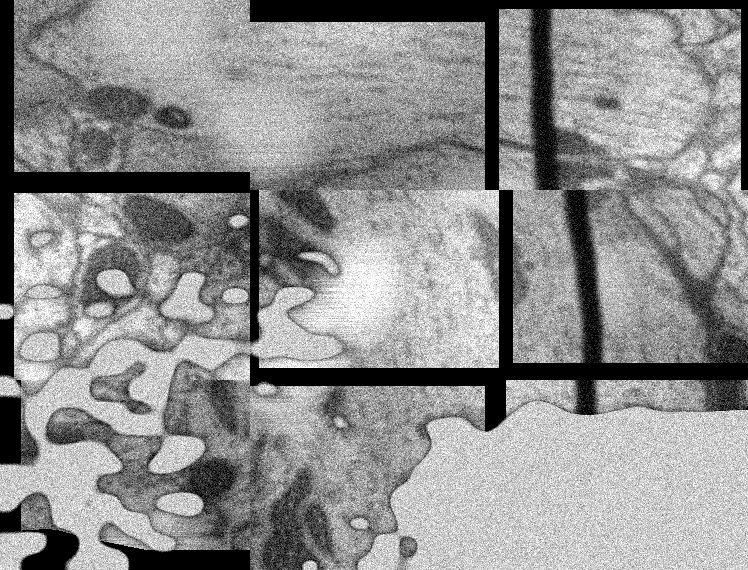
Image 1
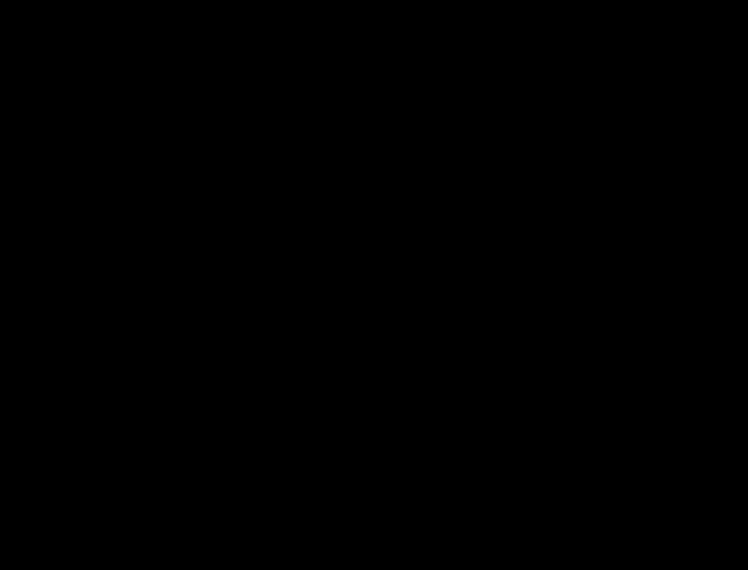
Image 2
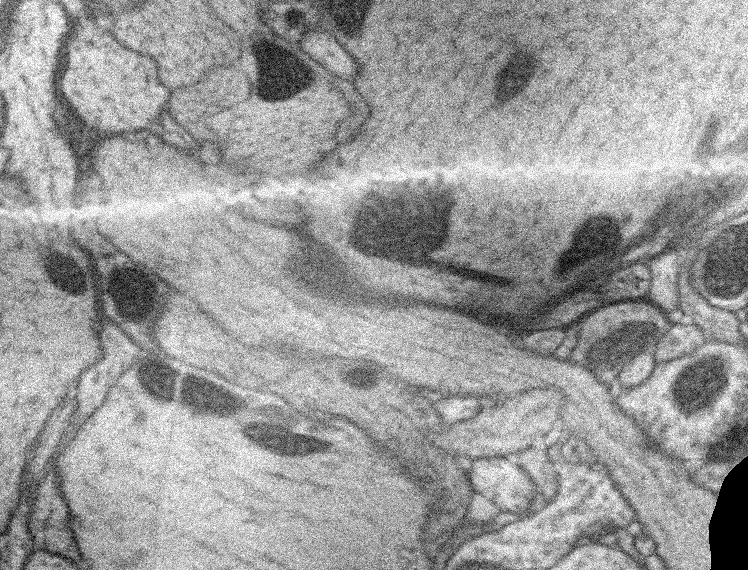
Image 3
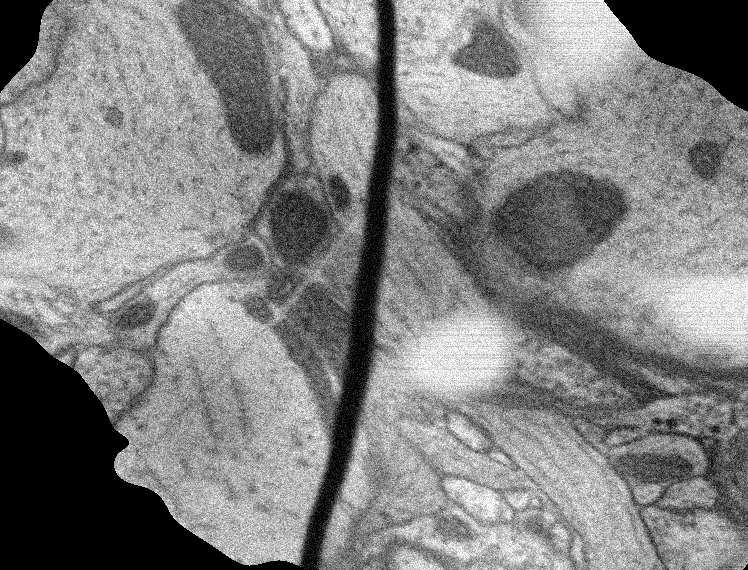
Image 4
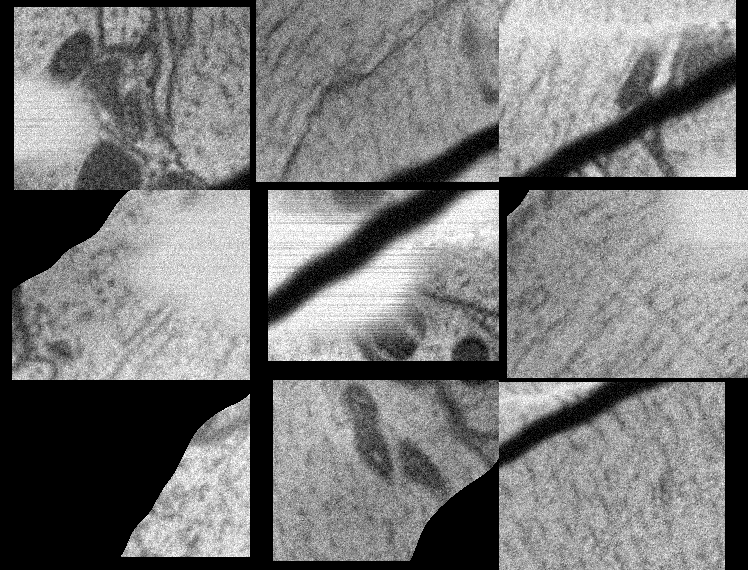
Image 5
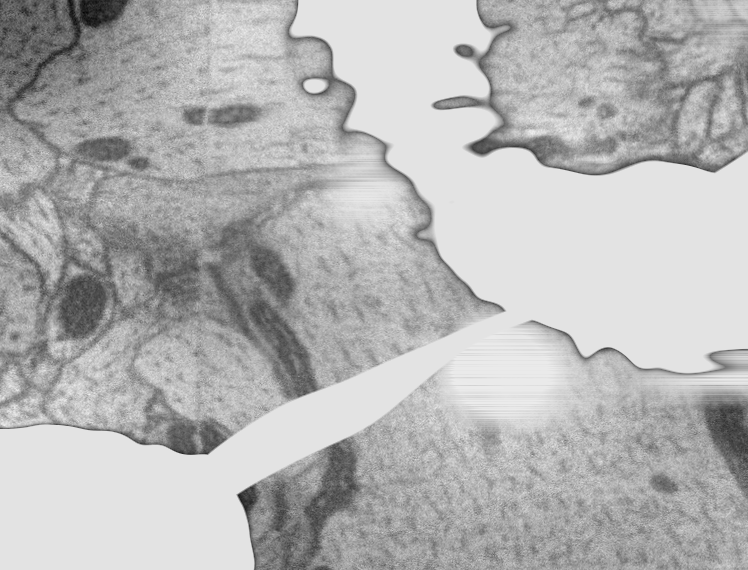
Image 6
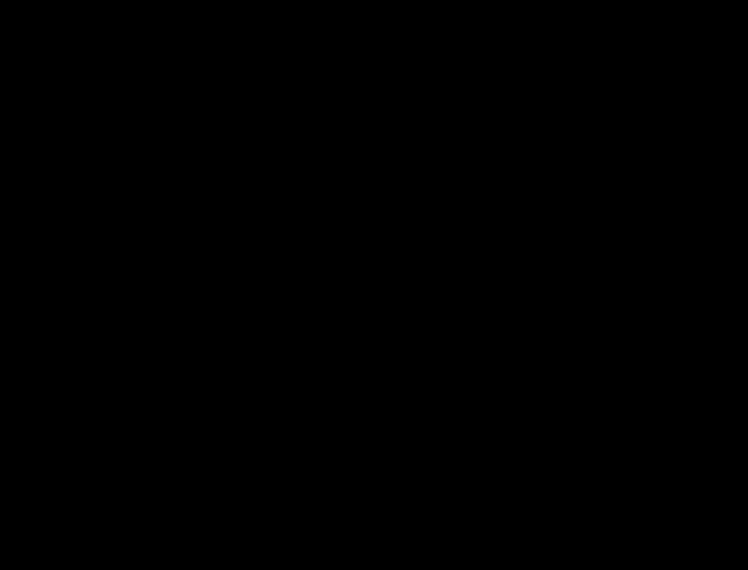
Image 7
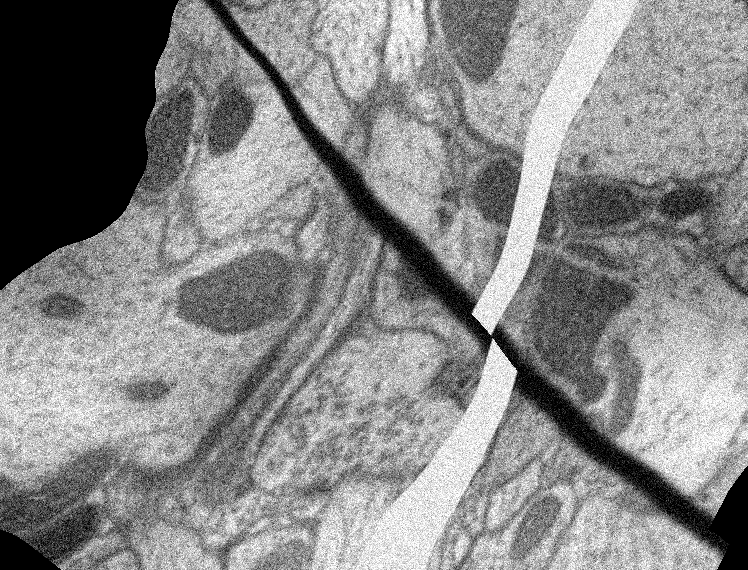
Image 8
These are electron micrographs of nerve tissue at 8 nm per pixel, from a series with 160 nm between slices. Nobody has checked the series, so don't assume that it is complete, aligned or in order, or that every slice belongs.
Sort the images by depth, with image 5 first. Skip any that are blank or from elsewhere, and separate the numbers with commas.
5, 1, 6, 3, 4, 8

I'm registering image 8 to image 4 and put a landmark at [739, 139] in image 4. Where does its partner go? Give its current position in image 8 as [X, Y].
[42, 323]

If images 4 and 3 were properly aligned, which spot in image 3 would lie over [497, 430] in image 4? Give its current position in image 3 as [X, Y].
[472, 383]

